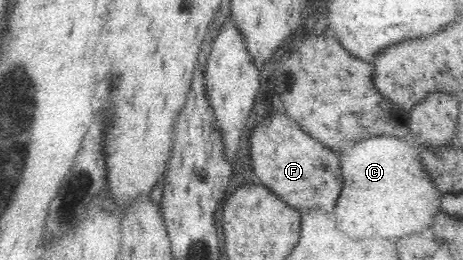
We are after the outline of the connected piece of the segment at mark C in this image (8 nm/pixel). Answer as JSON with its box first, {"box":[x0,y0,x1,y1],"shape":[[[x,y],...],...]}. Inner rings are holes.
{"box":[334,135,442,237],"shape":[[[381,135],[365,139],[338,155],[344,185],[334,215],[346,235],[404,237],[420,233],[434,221],[434,213],[440,211],[442,192],[428,175],[417,150],[417,146],[410,147],[404,139]]]}

